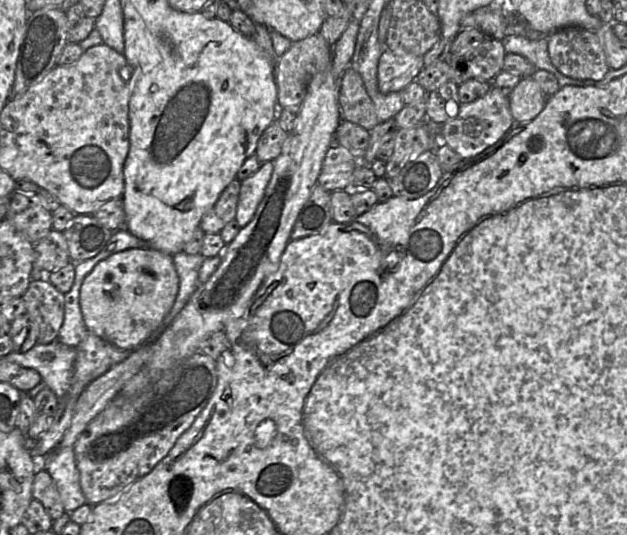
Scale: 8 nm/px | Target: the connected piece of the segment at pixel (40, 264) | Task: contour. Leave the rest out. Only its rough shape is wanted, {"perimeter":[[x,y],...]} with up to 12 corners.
{"perimeter":[[62,232],[34,244],[35,269],[48,274],[71,262]]}

